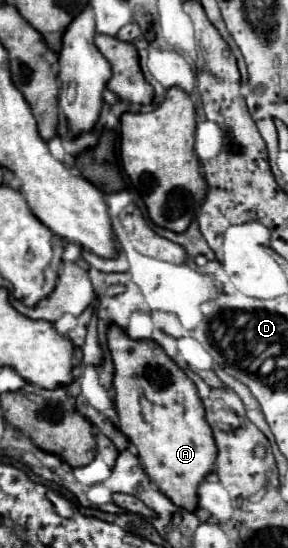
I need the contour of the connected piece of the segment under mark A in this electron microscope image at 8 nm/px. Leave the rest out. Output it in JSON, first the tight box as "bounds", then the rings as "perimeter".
{"bounds":[109,327,217,511],"perimeter":[[[109,327],[109,351],[111,351],[111,359],[113,359],[113,365],[115,365],[115,379],[113,379],[113,389],[117,393],[115,397],[115,411],[119,415],[119,431],[125,433],[129,437],[129,441],[137,447],[137,455],[139,455],[139,461],[141,465],[145,467],[145,473],[151,477],[151,481],[155,481],[155,485],[159,487],[159,491],[163,495],[167,495],[177,507],[183,507],[187,511],[195,511],[197,509],[197,487],[199,483],[213,471],[213,465],[215,465],[215,457],[217,457],[217,445],[215,445],[215,439],[213,439],[213,433],[211,433],[211,427],[209,423],[205,421],[205,409],[203,409],[203,401],[199,399],[199,393],[197,393],[197,387],[195,383],[185,375],[185,371],[153,341],[133,341],[127,333],[123,333],[123,329],[119,327]]]}

